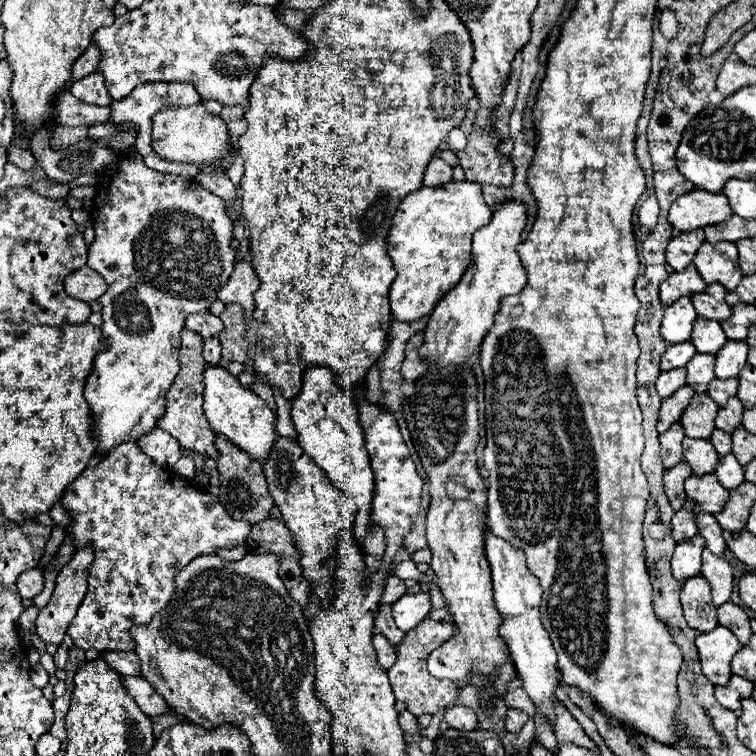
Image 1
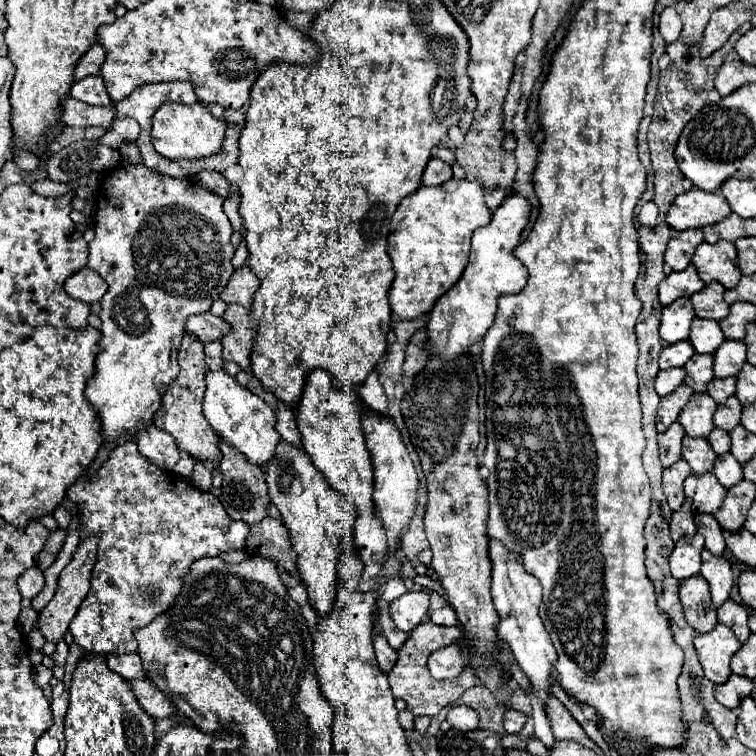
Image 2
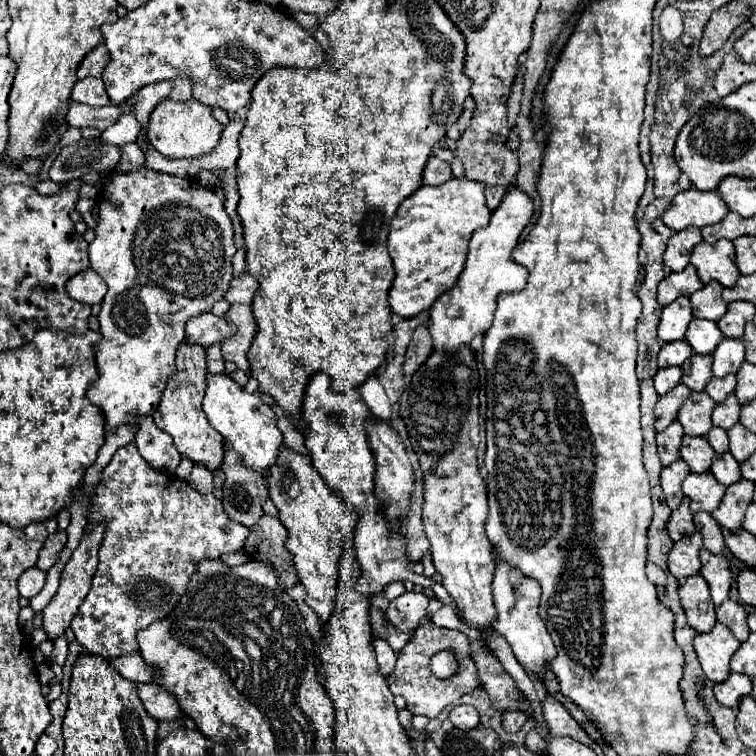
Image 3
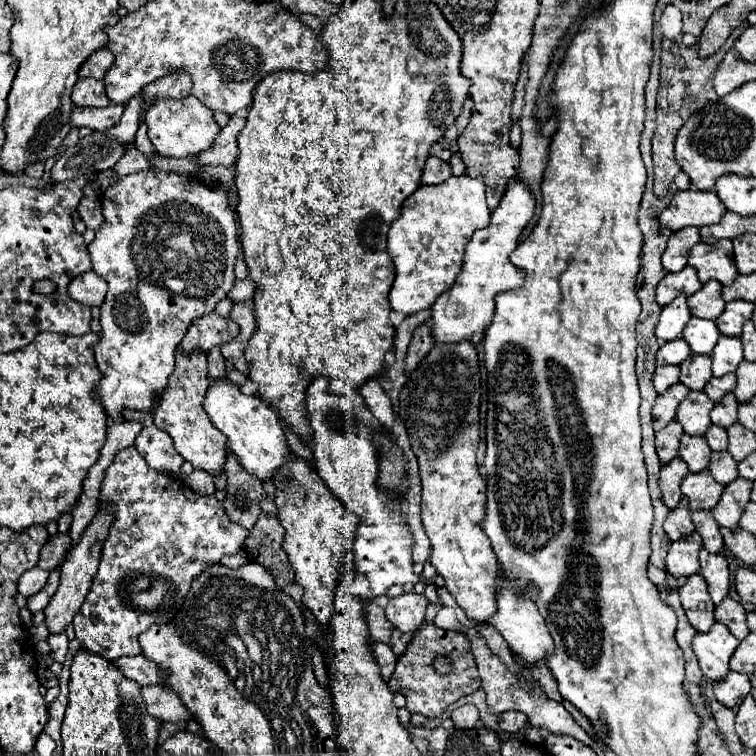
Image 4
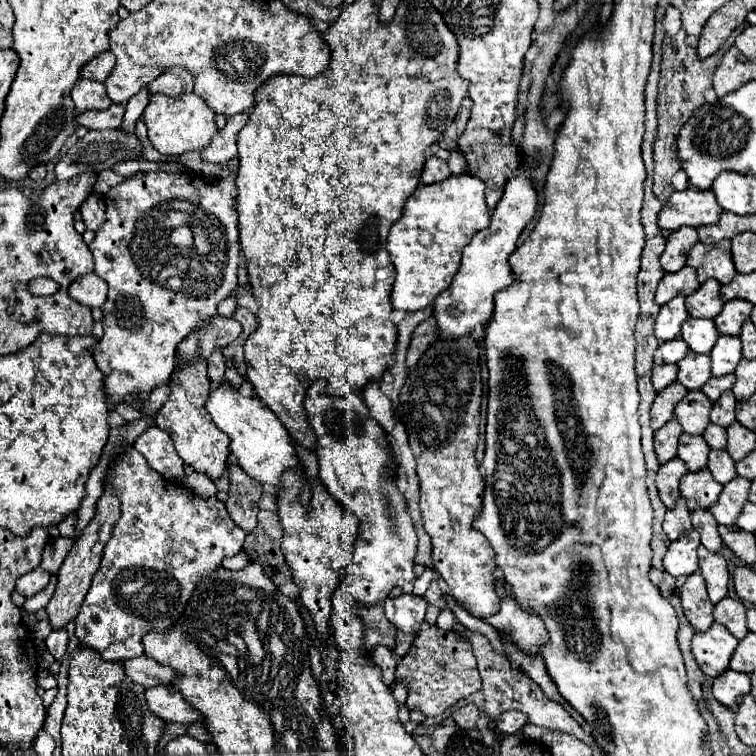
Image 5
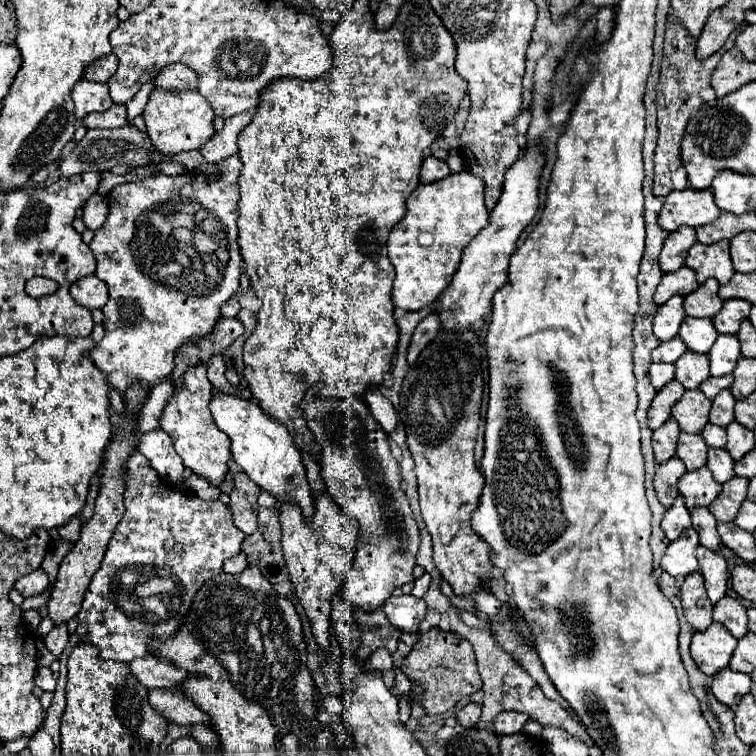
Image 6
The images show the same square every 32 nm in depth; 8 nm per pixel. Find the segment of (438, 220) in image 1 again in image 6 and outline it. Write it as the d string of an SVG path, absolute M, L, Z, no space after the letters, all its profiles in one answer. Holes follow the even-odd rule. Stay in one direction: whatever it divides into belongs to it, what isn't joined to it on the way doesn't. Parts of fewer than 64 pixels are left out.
M472 172L448 174L440 182L420 184L406 202L406 216L392 228L386 248L388 258L396 270L392 300L396 308L420 310L432 304L444 288L450 284L458 264L462 260L462 250L472 242L472 238L488 226L488 210L484 206L484 180ZM420 242L432 242L422 246Z

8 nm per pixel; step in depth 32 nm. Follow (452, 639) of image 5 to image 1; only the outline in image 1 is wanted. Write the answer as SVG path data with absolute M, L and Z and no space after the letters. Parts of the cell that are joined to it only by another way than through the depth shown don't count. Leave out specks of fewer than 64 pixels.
M430 618L422 620L414 630L406 632L404 642L396 648L396 664L388 670L388 678L390 678L390 686L392 692L396 696L396 700L402 700L406 704L406 710L412 712L414 716L422 716L422 714L436 714L448 706L456 704L456 698L460 696L460 690L467 685L465 680L452 682L450 680L436 680L428 668L426 668L426 658L432 650L436 650L440 644L448 642L452 638L452 634L456 634L454 624L442 624L442 622L434 622Z

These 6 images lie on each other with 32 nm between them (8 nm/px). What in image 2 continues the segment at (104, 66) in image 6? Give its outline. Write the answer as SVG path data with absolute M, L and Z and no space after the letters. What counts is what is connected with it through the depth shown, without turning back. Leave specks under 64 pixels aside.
M94 44L82 58L80 58L80 62L78 62L78 66L76 66L76 80L80 80L80 78L84 78L84 76L98 76L100 74L100 68L102 68L102 64L104 64L104 58L106 58L106 52L104 52L104 48L100 46L100 44Z

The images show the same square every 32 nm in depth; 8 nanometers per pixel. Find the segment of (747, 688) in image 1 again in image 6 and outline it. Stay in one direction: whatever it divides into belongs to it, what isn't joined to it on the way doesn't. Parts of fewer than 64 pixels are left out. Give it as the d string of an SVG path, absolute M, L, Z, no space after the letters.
M722 668L714 676L712 682L712 694L718 698L718 702L726 706L736 706L744 694L750 692L750 676L732 672L730 668Z

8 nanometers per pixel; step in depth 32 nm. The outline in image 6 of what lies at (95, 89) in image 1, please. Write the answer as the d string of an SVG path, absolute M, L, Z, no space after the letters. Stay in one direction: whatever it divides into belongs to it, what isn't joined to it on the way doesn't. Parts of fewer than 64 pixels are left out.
M80 80L74 86L72 100L76 104L78 122L82 122L84 116L92 112L106 112L112 106L112 98L108 96L108 86L90 80Z

